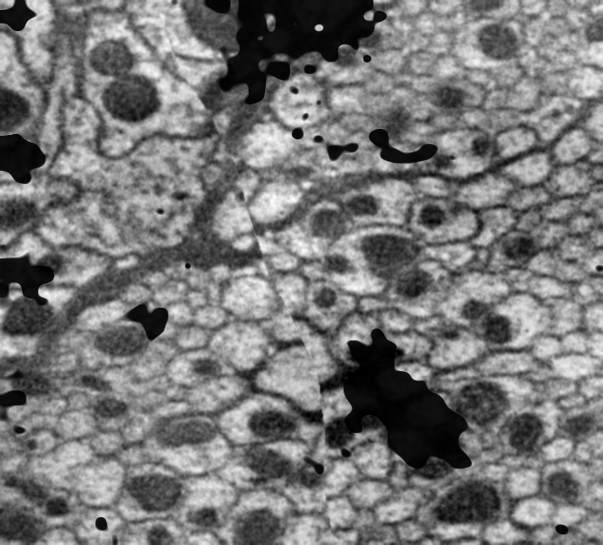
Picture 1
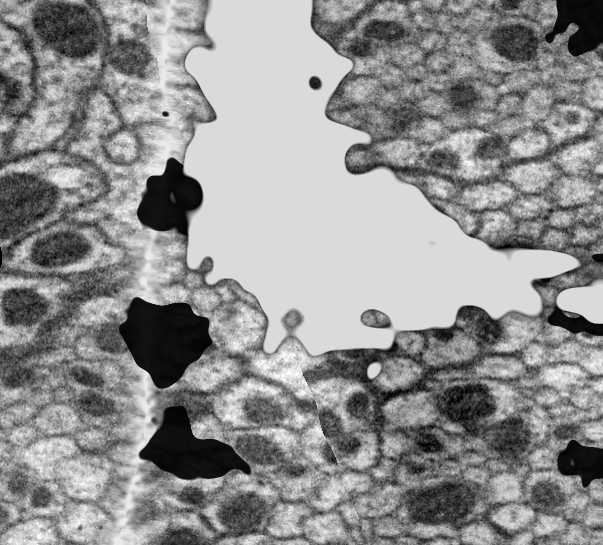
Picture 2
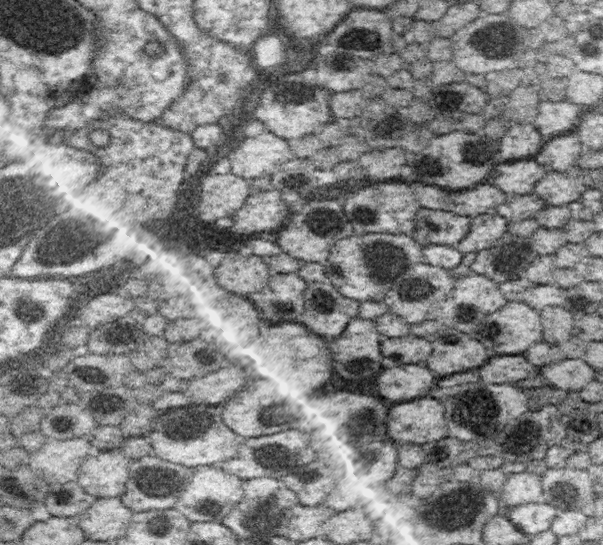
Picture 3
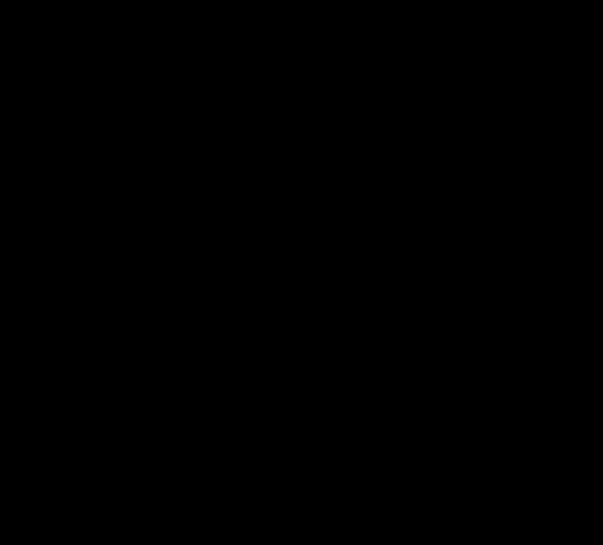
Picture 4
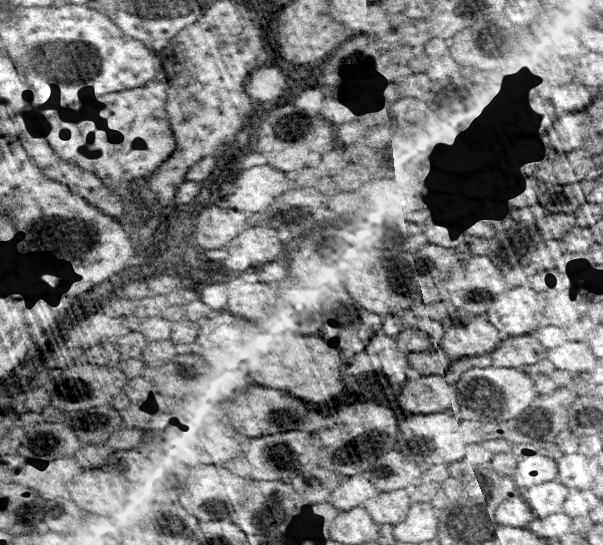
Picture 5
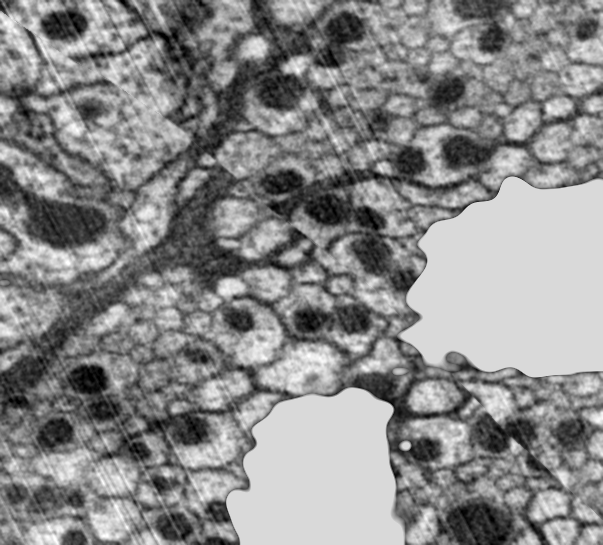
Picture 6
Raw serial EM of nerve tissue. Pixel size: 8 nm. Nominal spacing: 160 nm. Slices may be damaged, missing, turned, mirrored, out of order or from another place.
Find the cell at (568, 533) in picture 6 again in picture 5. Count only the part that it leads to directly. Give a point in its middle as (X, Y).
(547, 499)

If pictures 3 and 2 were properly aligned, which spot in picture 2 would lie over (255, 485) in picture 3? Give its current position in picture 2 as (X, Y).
(239, 476)

